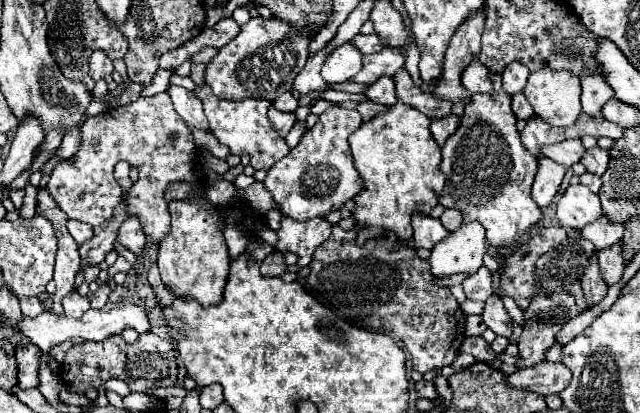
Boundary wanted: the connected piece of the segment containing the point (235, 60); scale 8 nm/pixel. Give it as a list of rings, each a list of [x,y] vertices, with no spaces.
[[[257,16],[243,24],[241,32],[227,46],[223,46],[211,62],[207,62],[205,82],[221,100],[239,102],[245,98],[265,98],[273,102],[277,96],[289,92],[293,78],[305,66],[311,38],[313,34],[295,34],[287,22]]]

